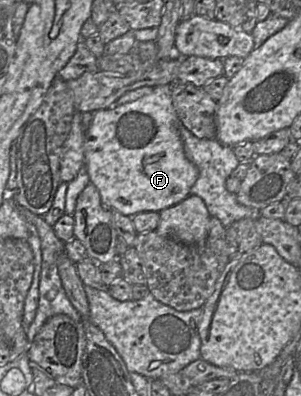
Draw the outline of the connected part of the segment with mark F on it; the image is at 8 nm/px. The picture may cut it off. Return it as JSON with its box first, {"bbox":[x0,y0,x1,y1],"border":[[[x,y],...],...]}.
{"bbox":[84,85,199,217],"border":[[[172,85],[156,86],[151,94],[135,101],[91,113],[92,122],[84,140],[84,165],[90,183],[98,189],[101,202],[106,208],[133,217],[144,211],[160,212],[190,195],[199,177],[199,170],[184,152],[179,131],[180,121],[173,105]]]}

